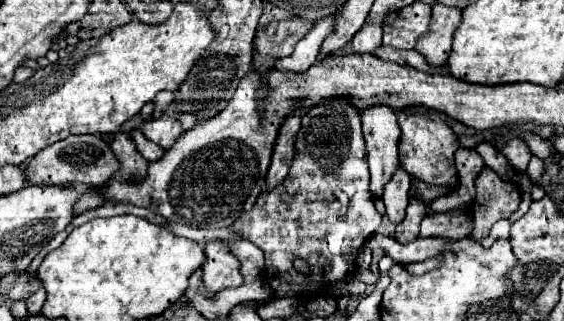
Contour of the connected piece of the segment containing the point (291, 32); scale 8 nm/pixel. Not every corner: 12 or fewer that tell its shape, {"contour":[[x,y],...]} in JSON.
{"contour":[[273,21],[255,33],[257,69],[277,57],[309,31],[309,21]]}

